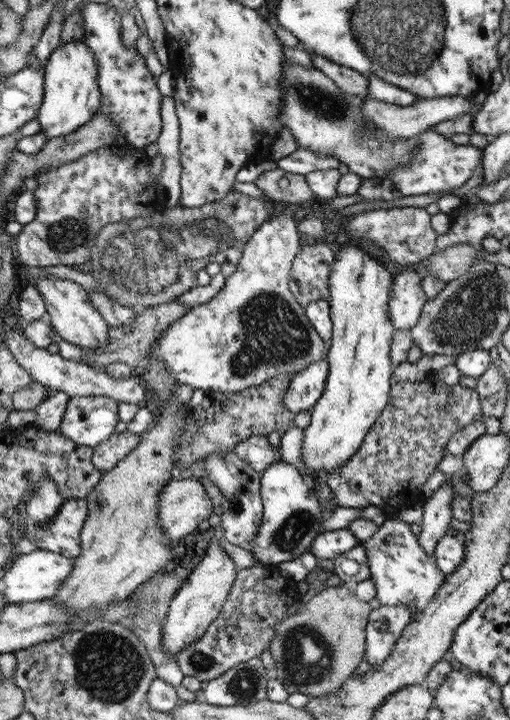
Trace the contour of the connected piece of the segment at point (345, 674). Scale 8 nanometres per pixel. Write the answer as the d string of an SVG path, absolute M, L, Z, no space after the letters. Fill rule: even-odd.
M352 585L331 586L303 600L303 607L277 623L276 634L270 642L270 652L275 662L276 678L288 694L306 694L309 698L336 692L350 678L364 660L366 629L372 608L368 602L355 596Z

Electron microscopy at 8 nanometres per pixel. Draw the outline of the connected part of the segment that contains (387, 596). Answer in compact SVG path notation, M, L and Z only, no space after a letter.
M394 518L386 520L362 545L368 556L370 580L376 586L375 598L381 605L408 605L414 617L428 605L428 601L446 581L447 575L438 570L435 556L424 552L424 548L418 542L418 536L412 532L409 523L398 522Z

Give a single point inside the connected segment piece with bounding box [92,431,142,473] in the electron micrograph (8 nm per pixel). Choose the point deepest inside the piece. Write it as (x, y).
(106, 455)

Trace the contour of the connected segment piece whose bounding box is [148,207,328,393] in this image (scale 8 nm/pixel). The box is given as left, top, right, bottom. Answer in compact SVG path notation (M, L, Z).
M287 207L278 215L269 216L252 234L243 249L237 270L225 280L220 293L210 302L192 307L151 342L148 351L152 352L152 358L161 363L178 385L204 391L238 392L278 378L280 374L293 377L314 362L327 358L328 342L314 330L305 308L298 304L289 290L291 267L299 250L299 233L294 214Z

